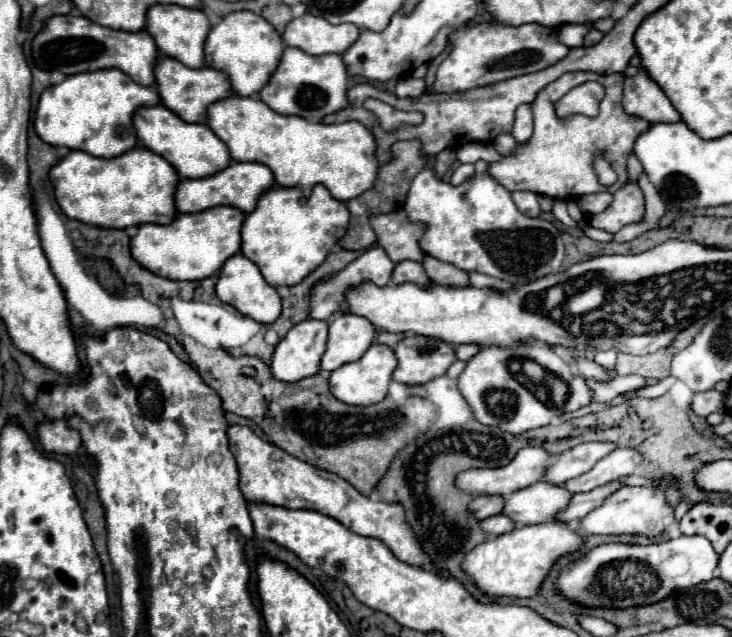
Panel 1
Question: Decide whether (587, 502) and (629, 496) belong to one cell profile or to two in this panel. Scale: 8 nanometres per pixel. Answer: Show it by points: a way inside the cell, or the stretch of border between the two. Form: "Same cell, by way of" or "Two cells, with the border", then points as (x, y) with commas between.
Two cells, with the border (575, 525), (590, 511), (601, 507), (608, 497), (611, 497), (616, 491), (619, 491), (626, 485)

